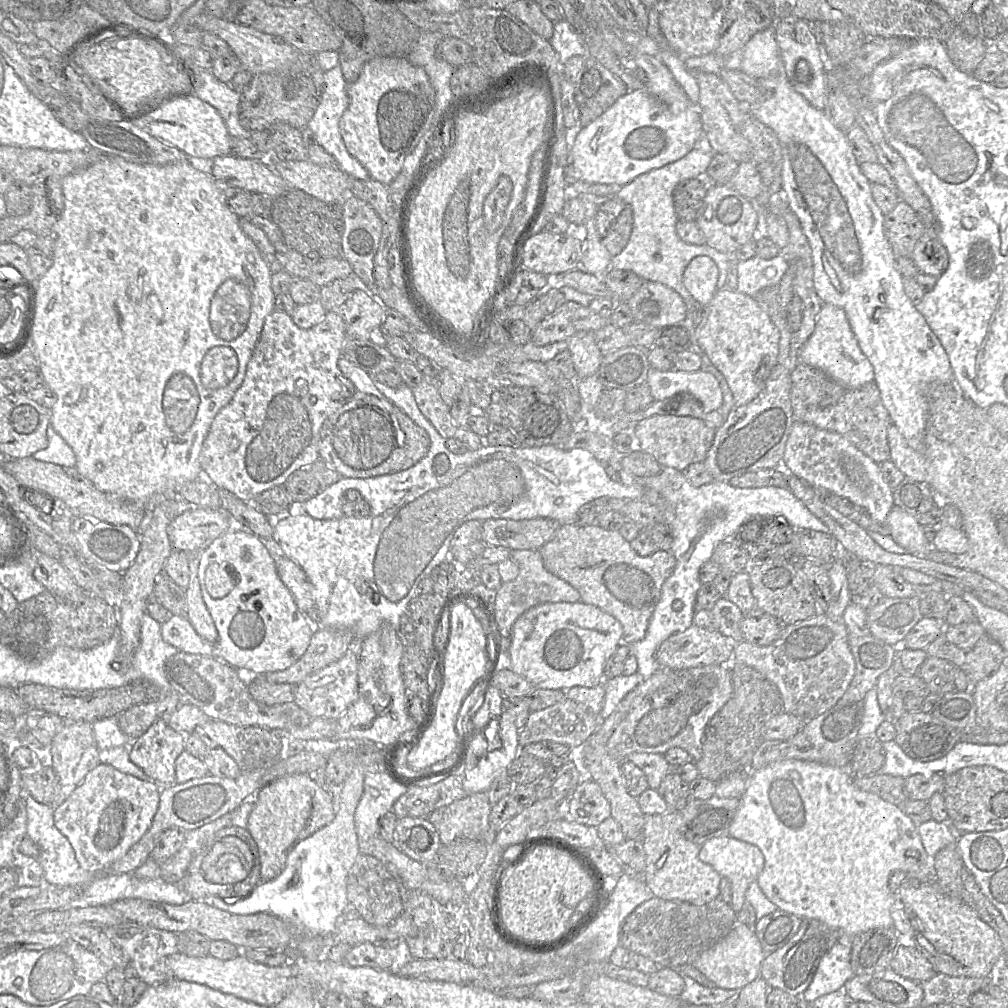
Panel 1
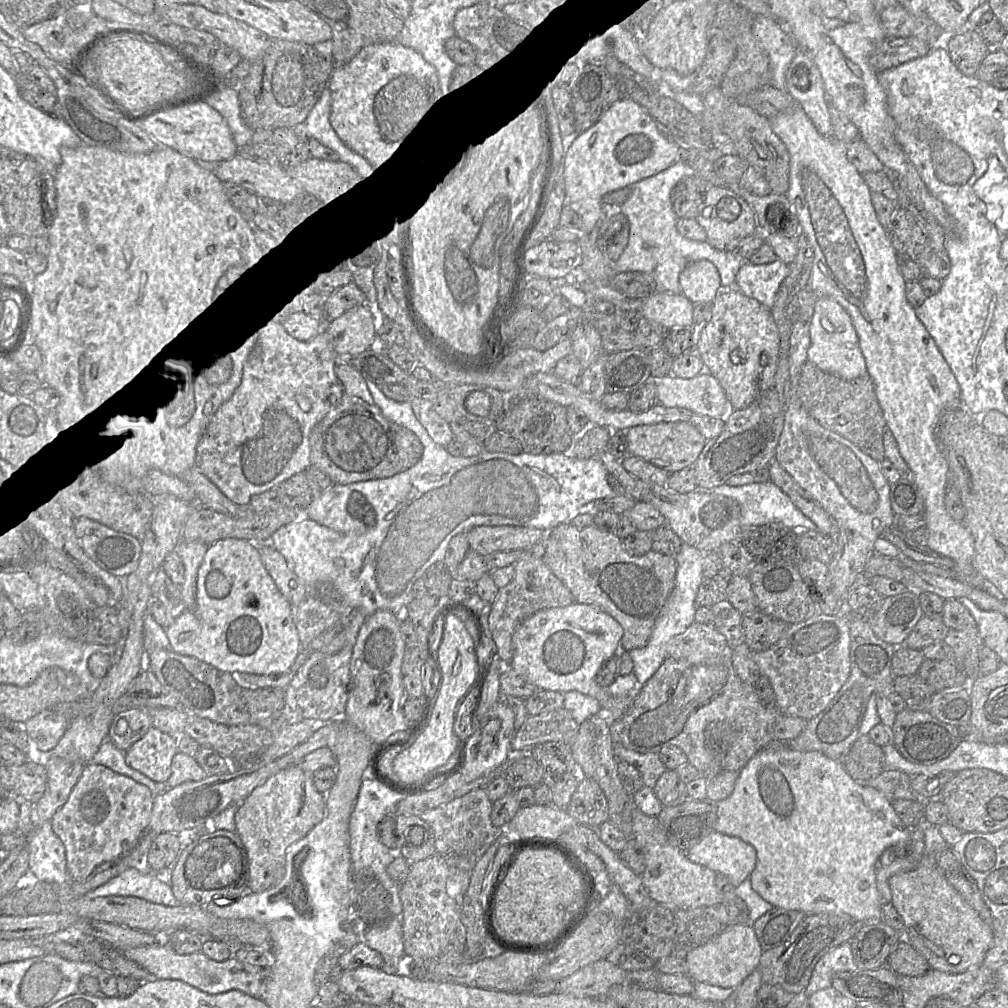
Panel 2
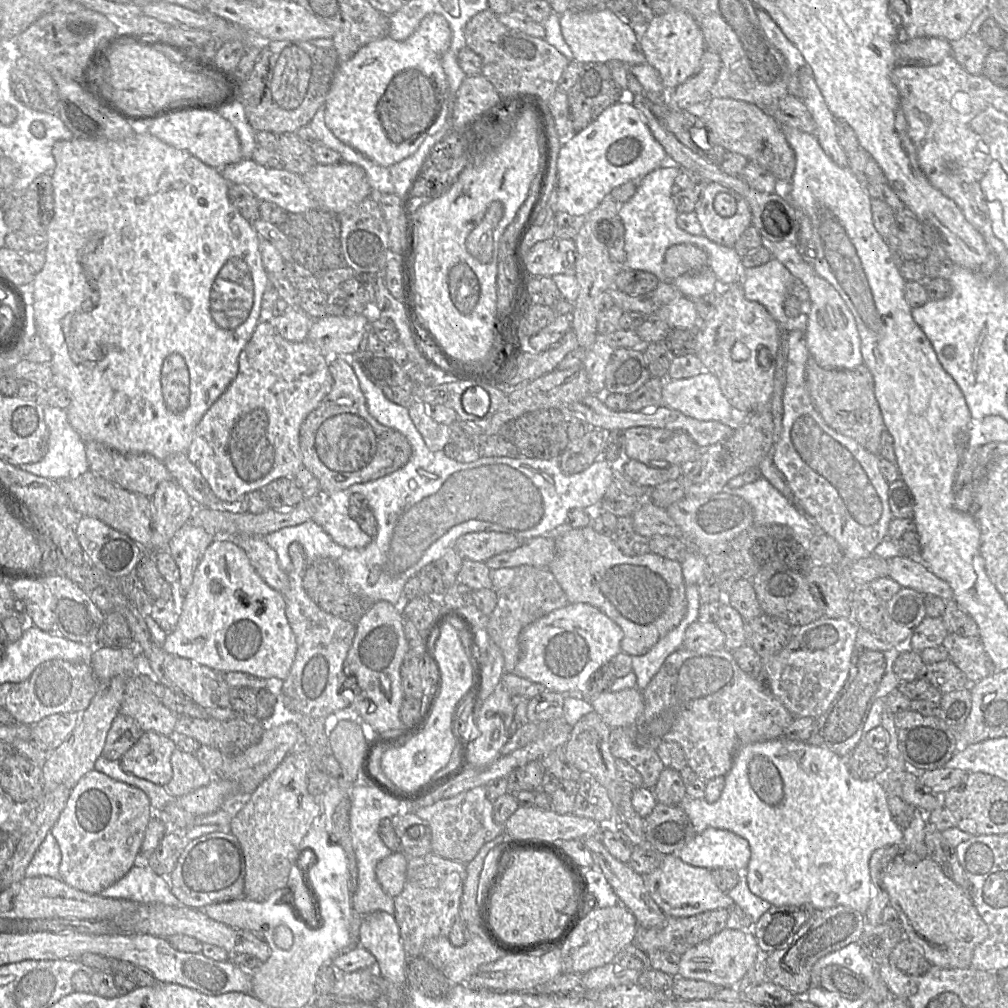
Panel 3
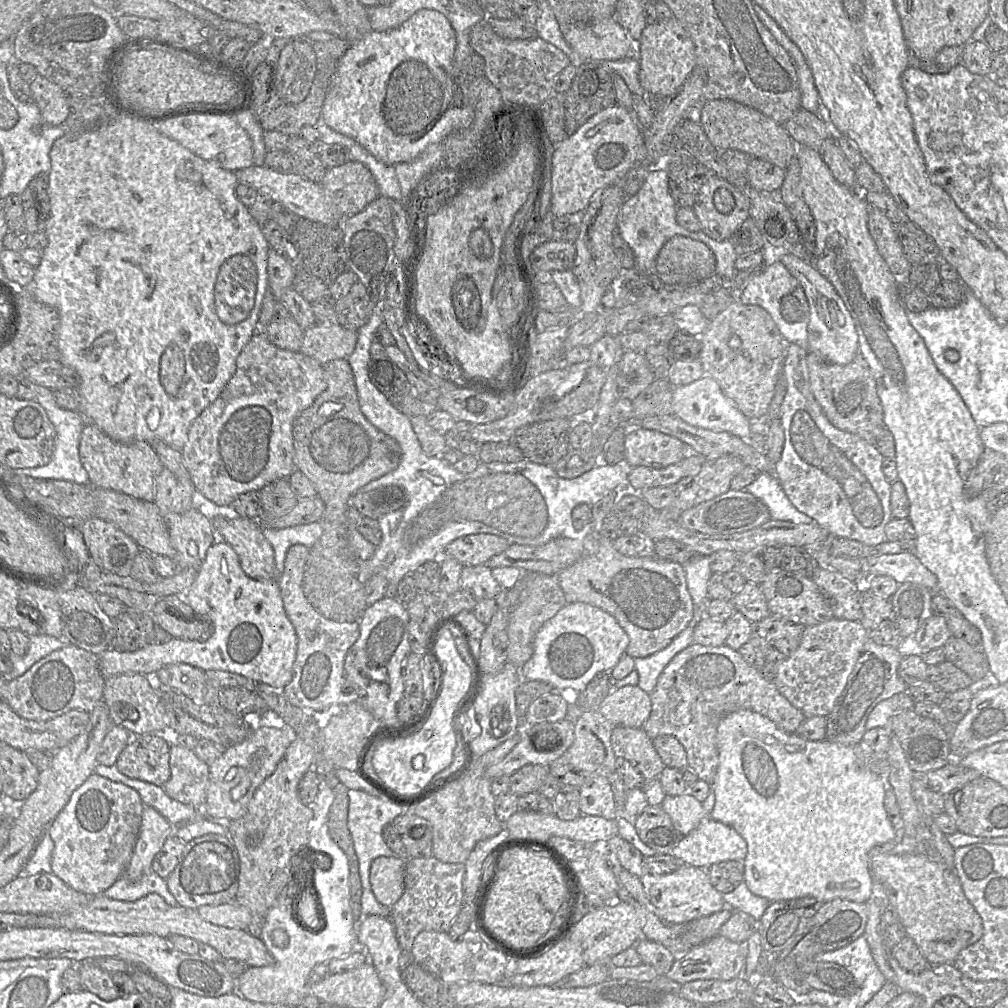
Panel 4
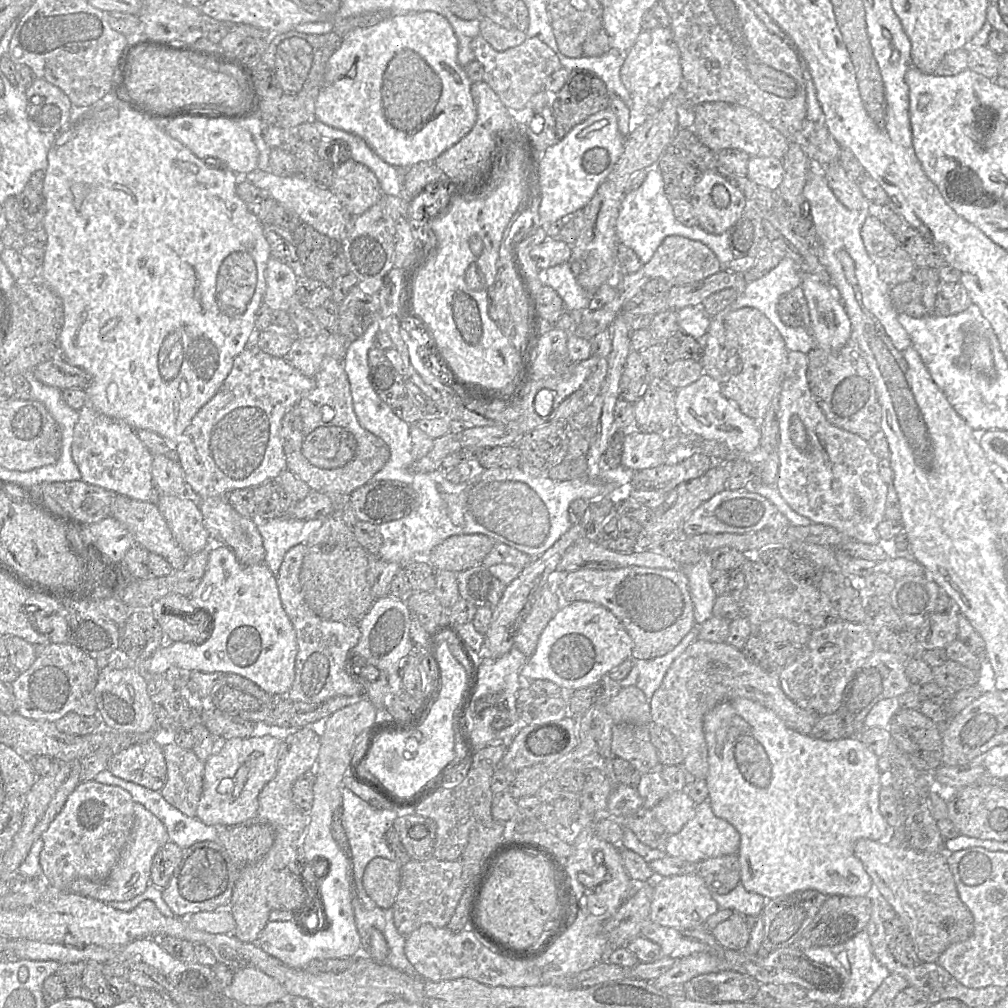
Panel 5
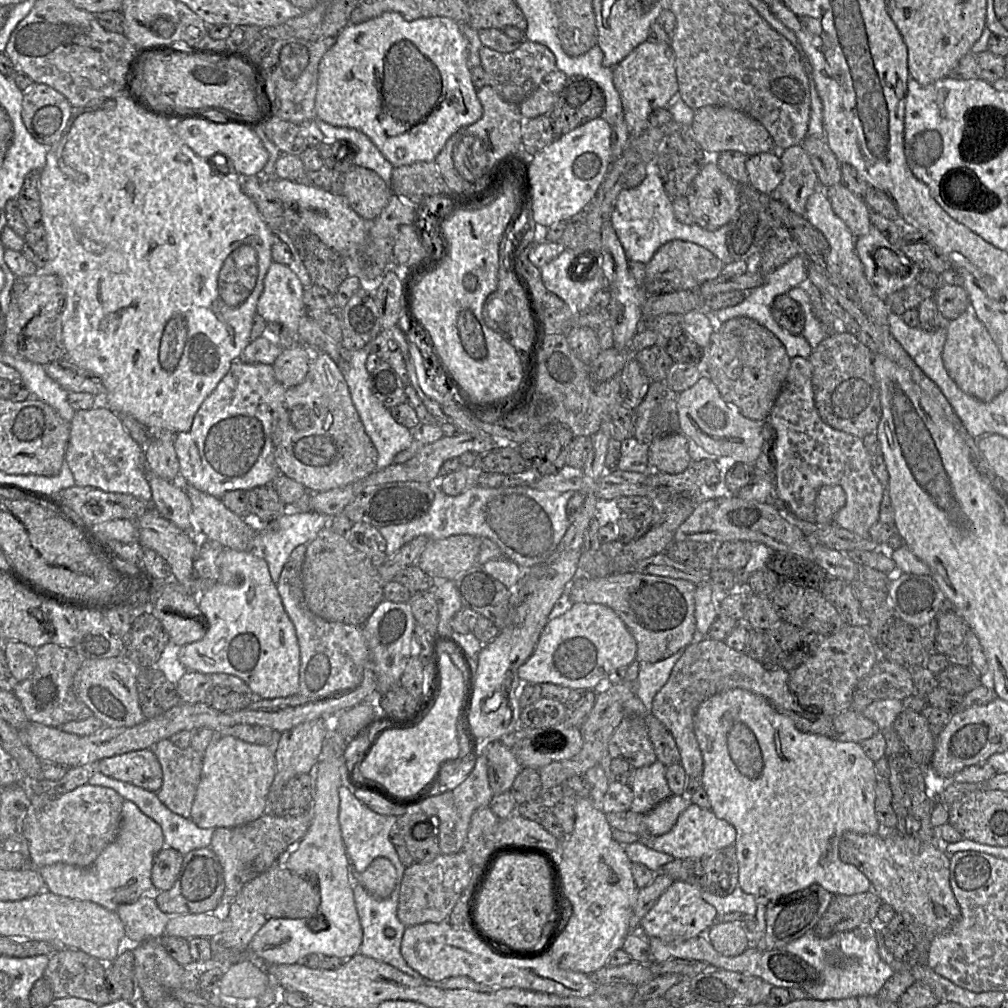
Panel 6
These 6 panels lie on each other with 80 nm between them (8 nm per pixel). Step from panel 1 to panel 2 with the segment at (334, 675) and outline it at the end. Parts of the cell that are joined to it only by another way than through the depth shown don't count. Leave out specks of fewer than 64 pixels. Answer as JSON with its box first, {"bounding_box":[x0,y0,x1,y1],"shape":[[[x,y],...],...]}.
{"bounding_box":[285,644,353,721],"shape":[[[346,644],[339,652],[332,655],[321,652],[310,653],[285,688],[285,704],[303,720],[329,721],[338,714],[344,714],[349,697],[352,651],[353,645]]]}

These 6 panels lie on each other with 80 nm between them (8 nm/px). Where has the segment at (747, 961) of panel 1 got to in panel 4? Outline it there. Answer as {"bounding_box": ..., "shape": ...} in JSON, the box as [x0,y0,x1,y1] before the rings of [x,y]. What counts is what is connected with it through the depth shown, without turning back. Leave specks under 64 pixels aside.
{"bounding_box":[666,934,747,984],"shape":[[[718,934],[693,947],[685,955],[677,955],[676,961],[666,976],[681,984],[700,979],[732,980],[744,975],[747,956],[747,941],[734,942]]]}

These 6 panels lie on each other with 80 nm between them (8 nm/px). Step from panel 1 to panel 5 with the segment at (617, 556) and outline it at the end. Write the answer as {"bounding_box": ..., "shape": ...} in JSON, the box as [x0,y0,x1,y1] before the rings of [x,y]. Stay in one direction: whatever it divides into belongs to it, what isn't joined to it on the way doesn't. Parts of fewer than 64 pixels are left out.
{"bounding_box":[559,568,696,660],"shape":[[[683,568],[577,569],[564,574],[559,594],[565,602],[592,602],[611,611],[633,641],[633,660],[654,659],[669,653],[696,625],[689,581]]]}

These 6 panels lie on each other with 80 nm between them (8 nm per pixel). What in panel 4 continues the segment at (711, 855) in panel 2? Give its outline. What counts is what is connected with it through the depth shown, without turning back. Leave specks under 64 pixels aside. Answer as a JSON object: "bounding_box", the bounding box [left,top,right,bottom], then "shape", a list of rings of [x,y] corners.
{"bounding_box":[672,815,747,868],"shape":[[[707,815],[696,829],[683,837],[672,855],[686,865],[708,868],[723,861],[744,861],[747,842],[734,828]]]}

